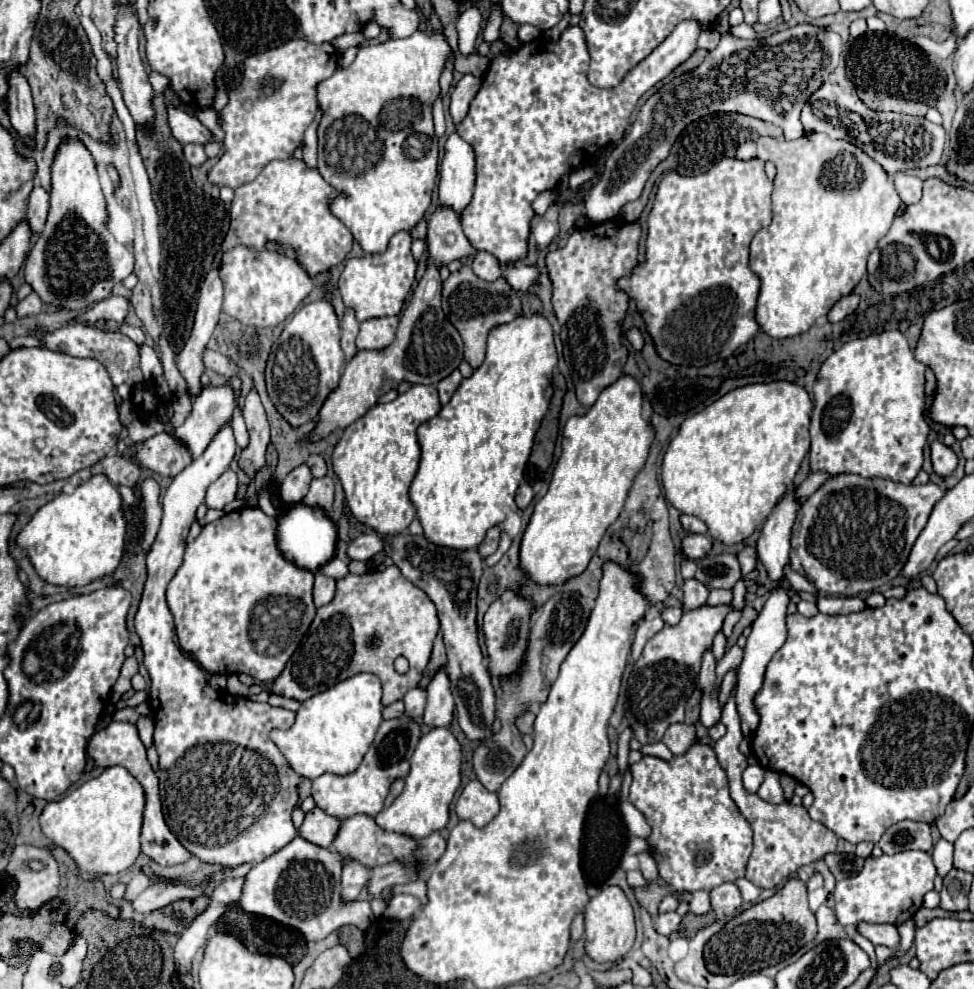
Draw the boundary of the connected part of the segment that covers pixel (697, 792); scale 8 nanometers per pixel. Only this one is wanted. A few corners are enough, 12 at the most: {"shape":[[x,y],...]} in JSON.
{"shape":[[712,746],[632,764],[628,802],[672,892],[744,876],[752,828]]}

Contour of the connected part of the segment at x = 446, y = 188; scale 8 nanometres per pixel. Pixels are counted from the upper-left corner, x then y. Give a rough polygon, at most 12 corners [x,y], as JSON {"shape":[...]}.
{"shape":[[450,134],[440,204],[458,216],[476,184],[474,150]]}

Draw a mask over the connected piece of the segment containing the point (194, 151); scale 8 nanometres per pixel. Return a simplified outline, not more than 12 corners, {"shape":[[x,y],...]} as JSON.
{"shape":[[186,144],[188,164],[200,166],[206,160],[202,144]]}

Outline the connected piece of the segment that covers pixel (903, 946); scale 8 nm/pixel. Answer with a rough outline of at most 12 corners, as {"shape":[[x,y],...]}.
{"shape":[[914,920],[898,926],[900,946],[896,956],[902,956],[914,942]]}

